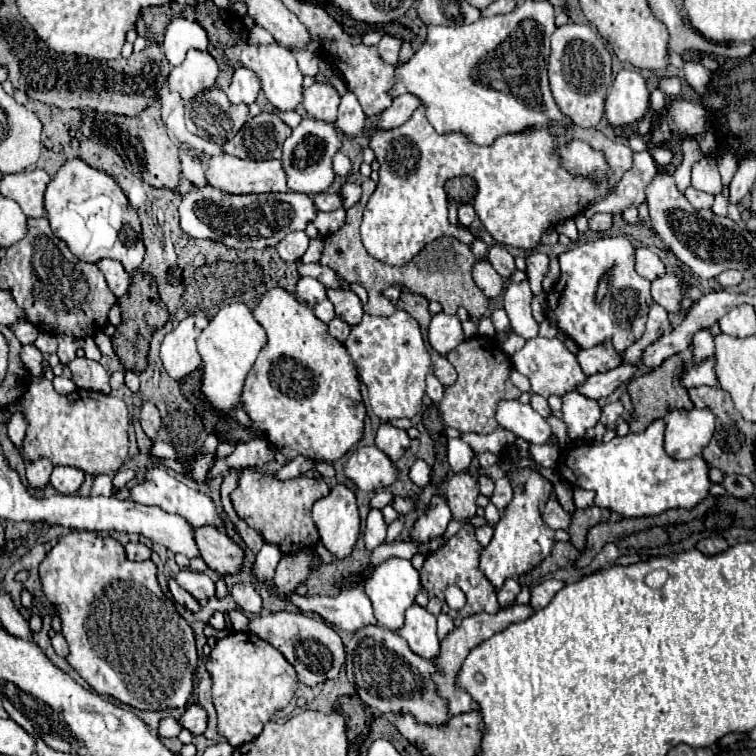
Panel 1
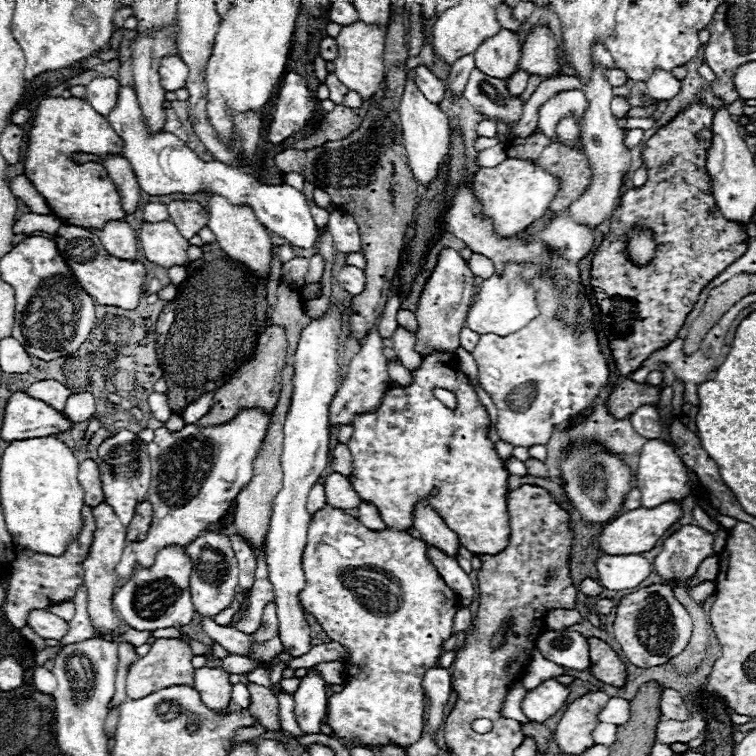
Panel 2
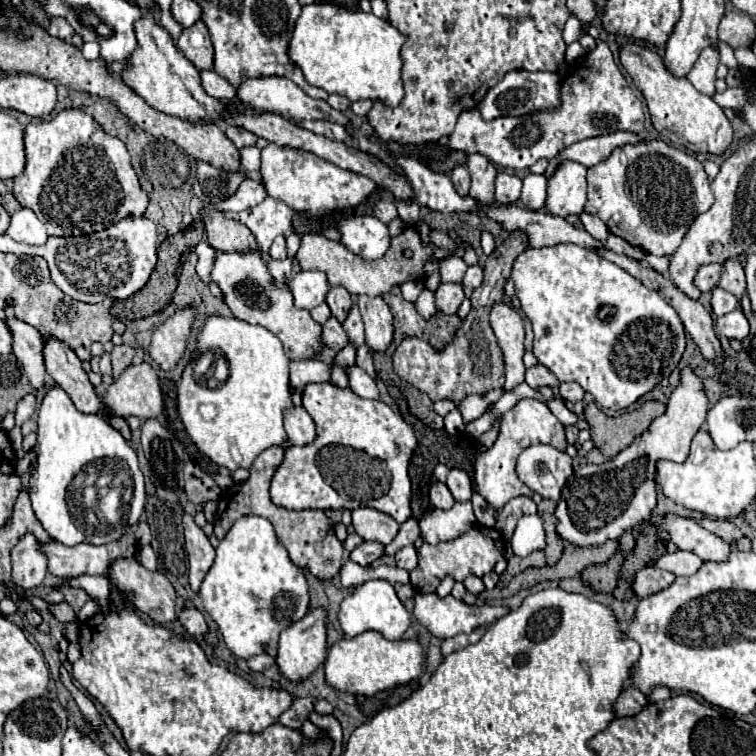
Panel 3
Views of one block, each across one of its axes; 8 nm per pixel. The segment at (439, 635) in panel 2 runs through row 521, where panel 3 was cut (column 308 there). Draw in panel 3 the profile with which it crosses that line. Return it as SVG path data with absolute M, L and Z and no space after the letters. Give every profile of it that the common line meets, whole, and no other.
M258 250L248 254L218 252L210 280L222 288L224 302L230 306L234 316L248 324L258 324L268 328L282 342L288 358L298 358L298 360L312 358L312 354L322 348L320 344L322 326L312 320L308 310L298 310L294 306L292 294L286 284L276 284L270 278L266 264L260 260Z

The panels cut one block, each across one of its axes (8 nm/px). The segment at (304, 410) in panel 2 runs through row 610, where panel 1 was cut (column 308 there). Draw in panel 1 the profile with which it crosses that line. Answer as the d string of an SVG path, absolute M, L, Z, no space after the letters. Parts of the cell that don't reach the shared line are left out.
M300 278L296 284L296 294L308 306L316 306L326 298L326 288L316 278Z

